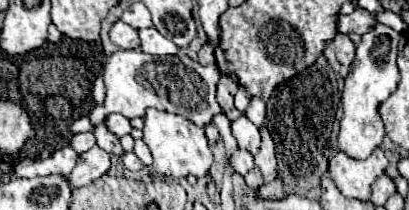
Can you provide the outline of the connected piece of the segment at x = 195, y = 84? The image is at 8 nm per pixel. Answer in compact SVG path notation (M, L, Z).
M118 50L106 58L102 76L106 84L106 102L92 110L90 122L94 126L104 118L104 114L118 112L126 118L136 118L144 116L146 108L184 116L196 126L206 126L216 114L222 114L222 108L216 102L216 84L220 78L216 64L198 68L192 78L190 70L180 62L178 56L164 56L164 60L160 60L156 56L144 54L142 50Z

